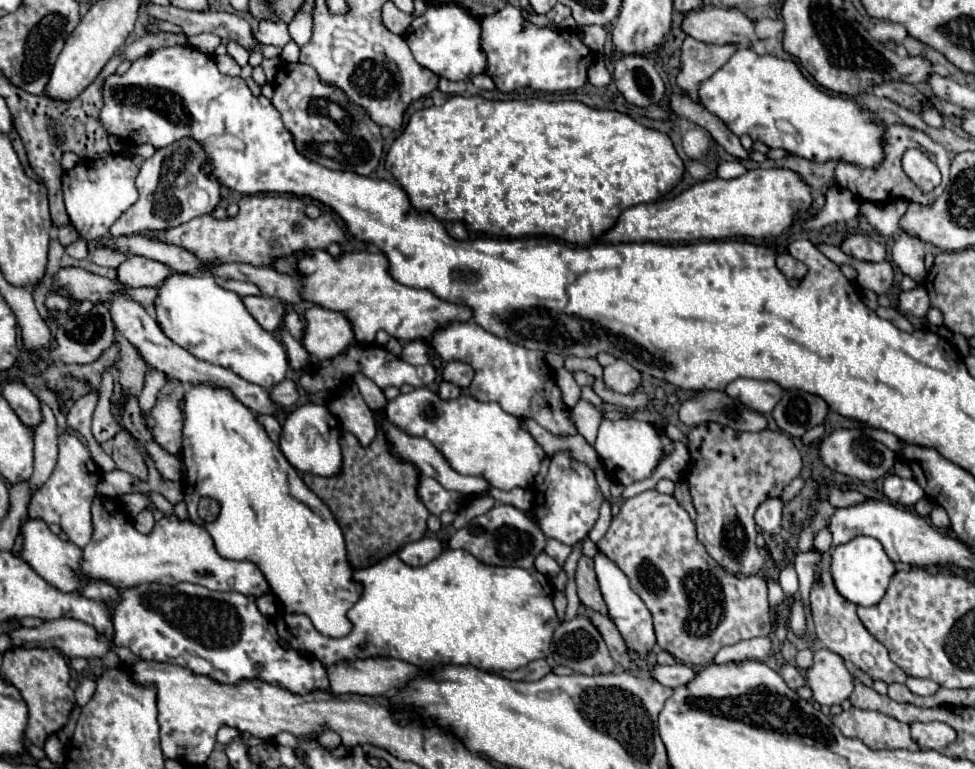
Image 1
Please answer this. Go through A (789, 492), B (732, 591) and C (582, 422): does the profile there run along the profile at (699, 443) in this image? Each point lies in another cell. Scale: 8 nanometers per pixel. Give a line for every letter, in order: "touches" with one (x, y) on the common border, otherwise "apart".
A: touches (787, 484)
B: touches (715, 560)
C: apart

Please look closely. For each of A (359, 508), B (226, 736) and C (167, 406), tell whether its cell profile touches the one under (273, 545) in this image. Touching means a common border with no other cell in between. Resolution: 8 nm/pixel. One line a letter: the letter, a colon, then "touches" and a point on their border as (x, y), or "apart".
A: touches (333, 517)
B: apart
C: touches (183, 423)

